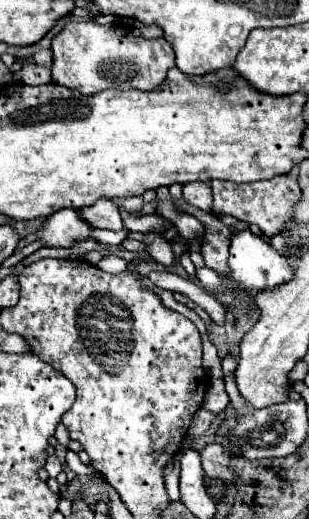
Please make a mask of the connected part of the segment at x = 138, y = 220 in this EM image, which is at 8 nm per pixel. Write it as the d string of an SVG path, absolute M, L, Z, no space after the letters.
M118 207L124 226L131 232L149 232L154 229L161 227L167 220L156 215L155 213L134 217L133 215L128 215L122 207Z

